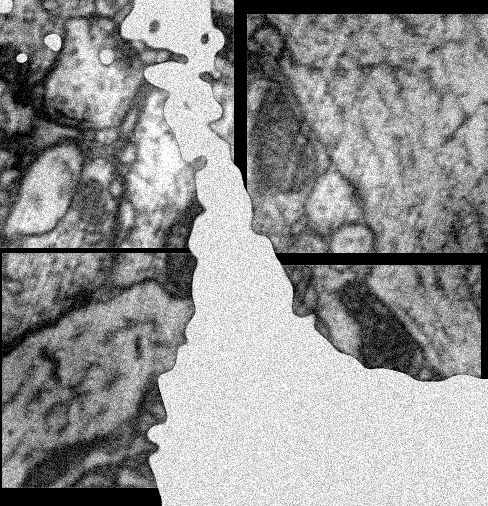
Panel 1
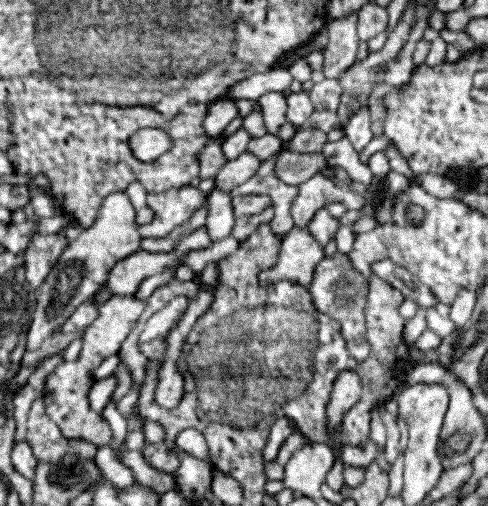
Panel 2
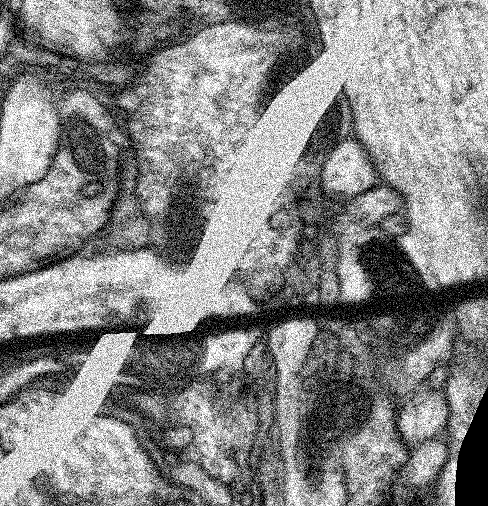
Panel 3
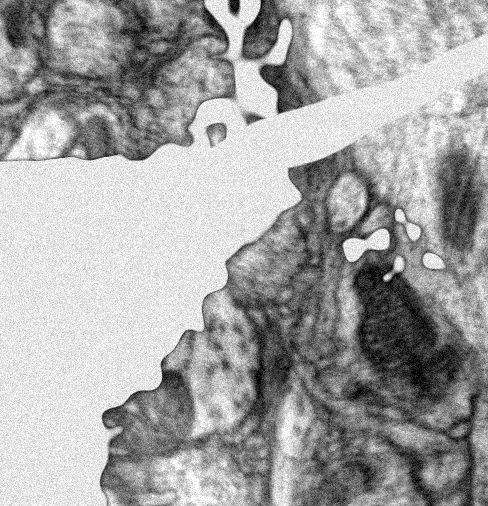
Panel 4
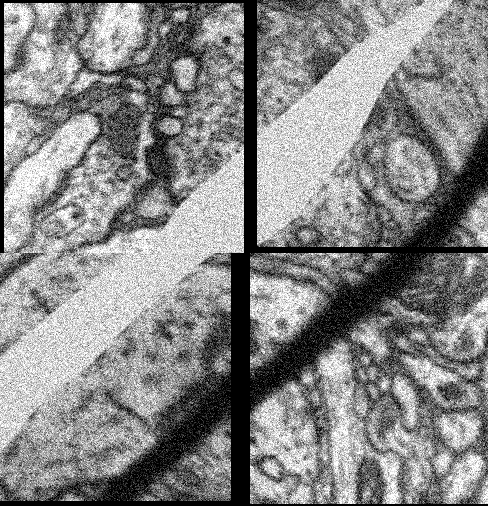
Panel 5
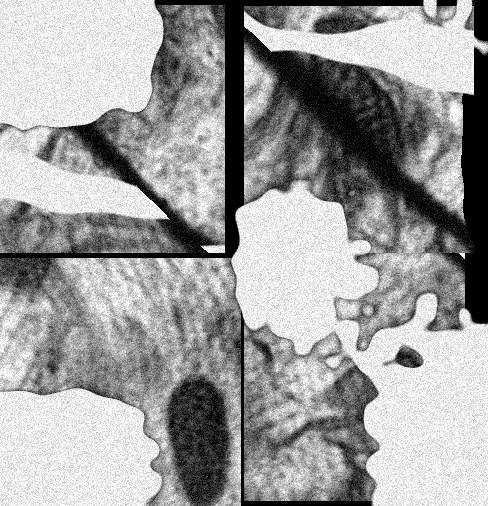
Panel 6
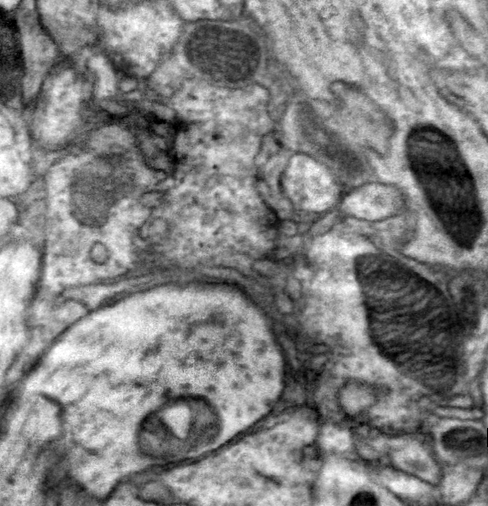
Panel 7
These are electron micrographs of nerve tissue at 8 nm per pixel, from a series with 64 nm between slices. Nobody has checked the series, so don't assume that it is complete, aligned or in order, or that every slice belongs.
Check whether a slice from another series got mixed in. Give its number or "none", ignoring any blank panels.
2

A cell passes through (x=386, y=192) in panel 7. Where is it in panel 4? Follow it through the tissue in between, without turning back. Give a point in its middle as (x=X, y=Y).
(x=375, y=222)

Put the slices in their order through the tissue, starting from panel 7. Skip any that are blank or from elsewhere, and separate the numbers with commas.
7, 6, 5, 4, 3, 1

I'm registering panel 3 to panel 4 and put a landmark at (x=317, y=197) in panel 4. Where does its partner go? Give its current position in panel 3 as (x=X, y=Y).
(x=314, y=160)

